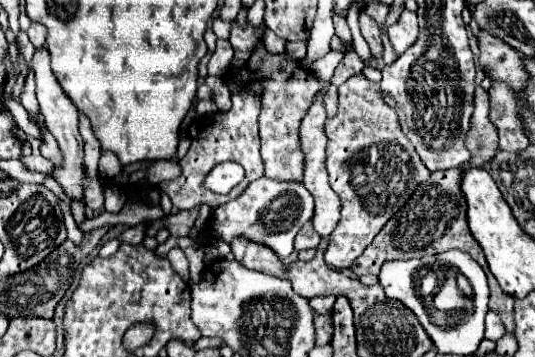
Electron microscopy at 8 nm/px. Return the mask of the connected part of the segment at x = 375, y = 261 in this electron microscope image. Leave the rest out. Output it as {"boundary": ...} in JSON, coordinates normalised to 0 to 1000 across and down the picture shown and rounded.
{"boundary":[[[836,473],[836,479],[806,485],[806,496],[791,518],[783,518],[768,563],[761,563],[761,574],[746,585],[746,597],[738,597],[731,619],[723,619],[723,630],[705,653],[697,681],[682,697],[682,709],[671,714],[671,725],[656,742],[656,759],[667,776],[686,770],[686,765],[705,770],[712,742],[731,725],[768,725],[768,720],[787,720],[787,714],[817,714],[839,697],[862,697],[877,709],[907,754],[907,770],[914,782],[914,810],[918,810],[914,866],[936,882],[948,927],[959,927],[959,910],[963,910],[959,905],[959,843],[963,838],[940,821],[940,810],[933,810],[933,793],[914,759],[914,742],[903,720],[903,703],[895,697],[895,681],[880,664],[873,641],[873,608],[869,608],[873,580],[865,574],[865,541],[858,541],[858,485],[862,473]]]}

